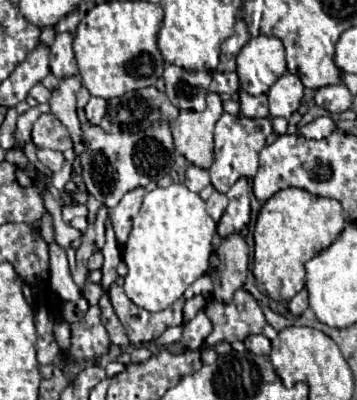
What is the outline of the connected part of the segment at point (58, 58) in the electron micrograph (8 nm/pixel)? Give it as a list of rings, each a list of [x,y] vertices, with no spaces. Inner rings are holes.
[[[60,33],[50,47],[50,71],[58,79],[66,79],[78,75],[78,65],[72,51],[72,35]]]

